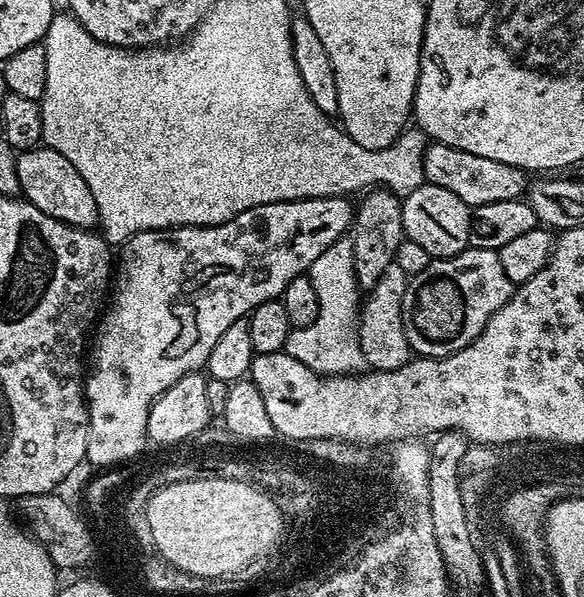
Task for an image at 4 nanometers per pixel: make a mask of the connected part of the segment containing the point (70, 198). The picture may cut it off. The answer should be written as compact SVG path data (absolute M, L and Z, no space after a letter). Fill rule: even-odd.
M47 146L31 148L28 152L17 155L16 165L20 196L34 206L38 206L42 214L50 214L50 218L58 218L58 222L66 222L75 228L92 230L99 225L98 202L94 202L94 194L90 194L90 186L86 186L82 174L74 170L74 162L62 158L58 150Z

